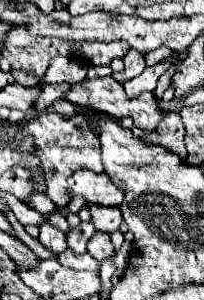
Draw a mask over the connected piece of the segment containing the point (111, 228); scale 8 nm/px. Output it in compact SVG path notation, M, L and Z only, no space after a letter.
M89 204L89 212L93 218L93 226L103 232L115 232L123 224L123 216L119 208L103 208L99 204Z

